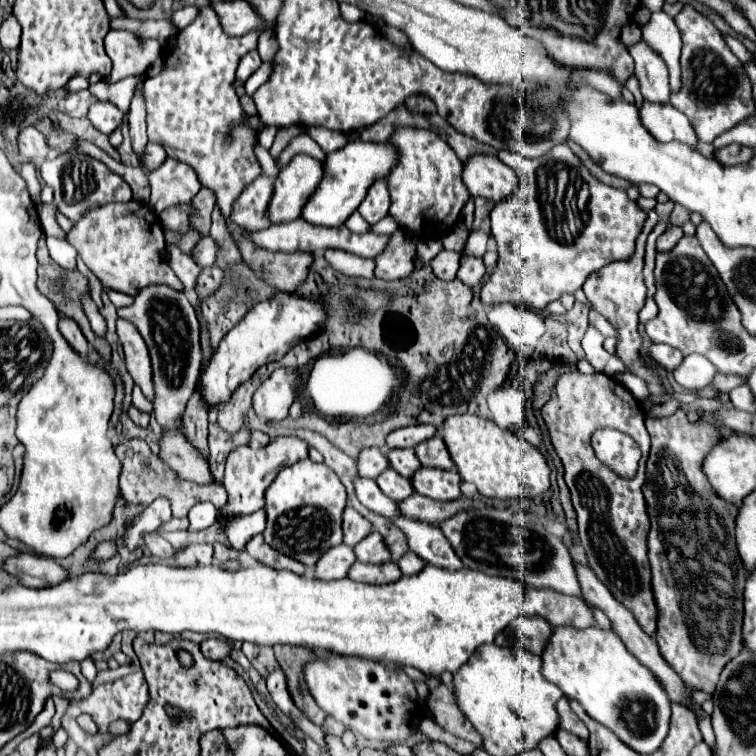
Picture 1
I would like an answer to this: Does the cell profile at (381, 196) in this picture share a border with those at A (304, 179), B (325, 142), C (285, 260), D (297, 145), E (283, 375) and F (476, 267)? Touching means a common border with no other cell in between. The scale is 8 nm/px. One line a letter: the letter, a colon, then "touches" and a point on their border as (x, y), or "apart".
A: apart
B: apart
C: apart
D: apart
E: apart
F: apart

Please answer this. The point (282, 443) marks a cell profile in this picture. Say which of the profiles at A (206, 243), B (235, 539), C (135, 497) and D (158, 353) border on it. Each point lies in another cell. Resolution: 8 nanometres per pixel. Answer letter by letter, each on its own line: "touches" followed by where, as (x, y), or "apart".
A: apart
B: touches (240, 513)
C: touches (227, 496)
D: apart

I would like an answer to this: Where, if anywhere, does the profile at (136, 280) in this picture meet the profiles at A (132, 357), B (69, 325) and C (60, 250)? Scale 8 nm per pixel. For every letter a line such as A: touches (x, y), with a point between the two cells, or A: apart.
A: apart
B: apart
C: touches (72, 246)

